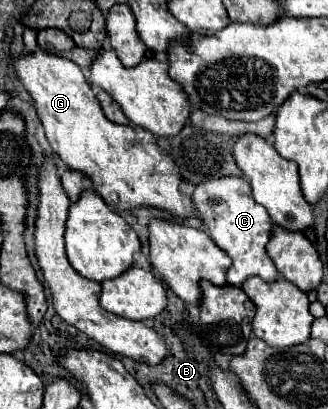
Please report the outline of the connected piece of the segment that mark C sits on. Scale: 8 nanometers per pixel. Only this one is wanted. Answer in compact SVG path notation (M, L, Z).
M222 177L216 181L206 181L194 189L192 199L214 243L218 243L218 247L226 251L232 259L232 267L226 275L230 285L240 287L248 277L254 275L262 277L264 281L278 279L278 269L266 253L266 243L270 241L274 223L268 211L254 201L252 187L242 177Z

